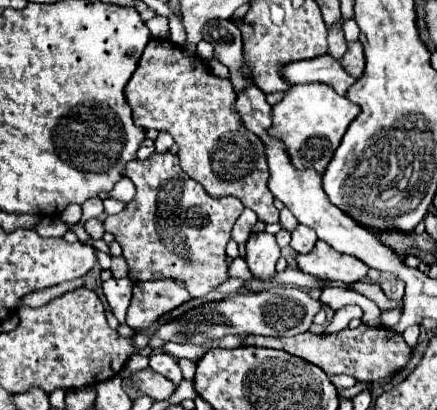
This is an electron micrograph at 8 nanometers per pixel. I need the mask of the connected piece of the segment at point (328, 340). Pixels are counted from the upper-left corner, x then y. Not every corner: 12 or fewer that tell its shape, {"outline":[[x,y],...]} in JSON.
{"outline":[[387,327],[331,335],[247,335],[245,345],[281,349],[321,367],[377,383],[413,357]]}

